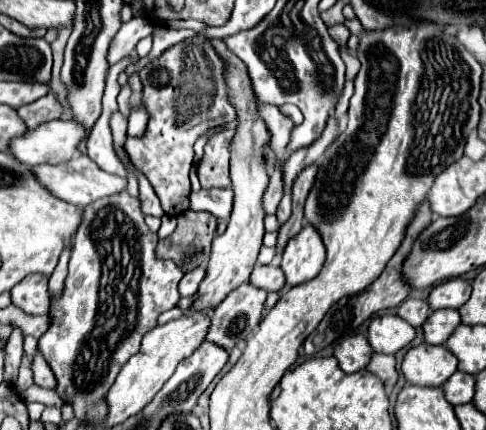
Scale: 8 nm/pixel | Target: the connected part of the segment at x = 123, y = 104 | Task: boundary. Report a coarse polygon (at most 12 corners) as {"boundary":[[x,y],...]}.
{"boundary":[[129,82],[121,88],[117,97],[119,111],[126,117],[130,114]]}

